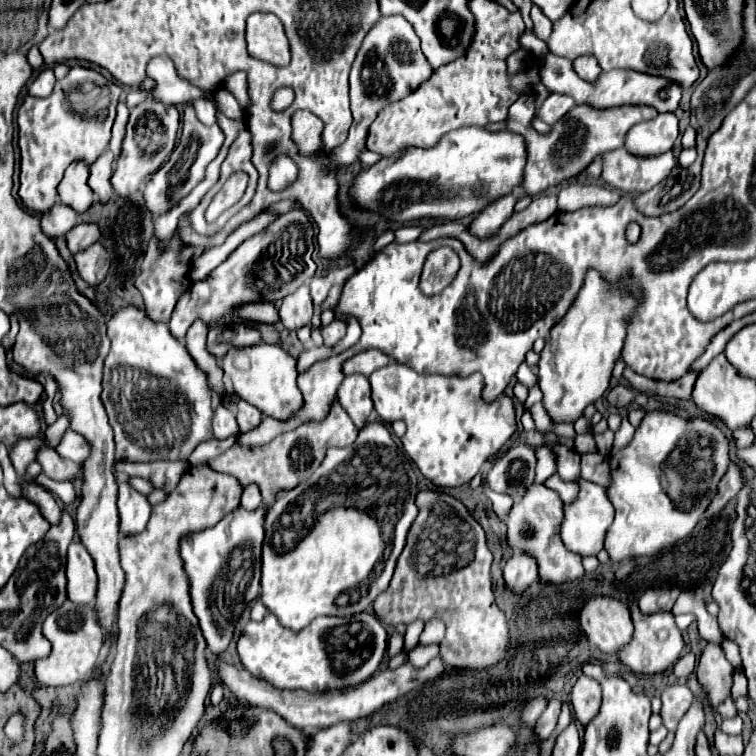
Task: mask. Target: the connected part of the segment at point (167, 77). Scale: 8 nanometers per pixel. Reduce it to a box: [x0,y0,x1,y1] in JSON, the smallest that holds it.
[125,55,203,109]

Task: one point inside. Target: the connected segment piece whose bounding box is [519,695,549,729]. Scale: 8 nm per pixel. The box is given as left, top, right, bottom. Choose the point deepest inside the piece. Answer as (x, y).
(533, 708)

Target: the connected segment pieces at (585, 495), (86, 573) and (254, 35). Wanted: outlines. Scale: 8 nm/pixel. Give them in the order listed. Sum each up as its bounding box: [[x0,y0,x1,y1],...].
[[561,481,613,555],[67,543,97,605],[247,13,289,65]]

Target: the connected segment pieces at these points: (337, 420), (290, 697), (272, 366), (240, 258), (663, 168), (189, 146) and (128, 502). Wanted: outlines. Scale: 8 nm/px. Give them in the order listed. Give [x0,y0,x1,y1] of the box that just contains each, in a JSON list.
[[207,399,357,507],[207,651,445,733],[221,343,303,419],[169,209,317,341],[601,147,677,193],[145,105,225,219],[117,481,151,537]]

